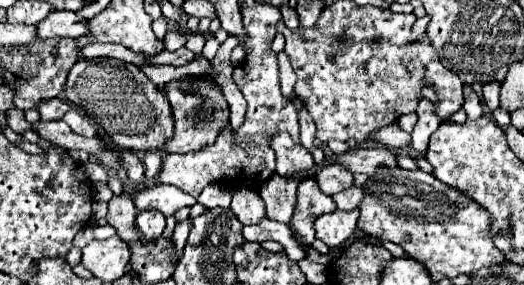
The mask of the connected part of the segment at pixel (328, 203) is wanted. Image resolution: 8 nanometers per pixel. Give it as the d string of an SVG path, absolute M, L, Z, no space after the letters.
M308 177L298 185L298 201L292 217L292 227L298 231L306 245L311 245L314 241L314 221L324 213L332 213L334 209L334 199L318 189L318 181Z

